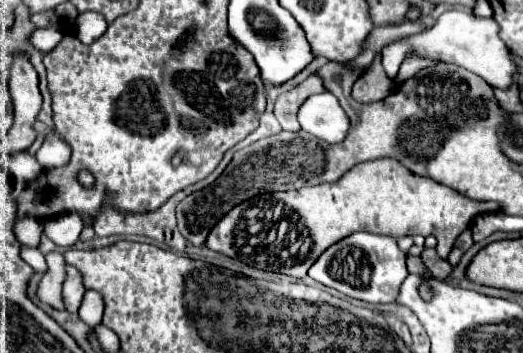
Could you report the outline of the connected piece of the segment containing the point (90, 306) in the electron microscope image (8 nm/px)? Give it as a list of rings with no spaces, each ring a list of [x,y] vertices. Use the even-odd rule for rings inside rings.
[[[87,289],[85,295],[83,295],[83,301],[81,301],[81,307],[79,307],[79,317],[95,327],[101,323],[101,315],[103,315],[103,299],[99,293],[95,293],[93,289]]]

